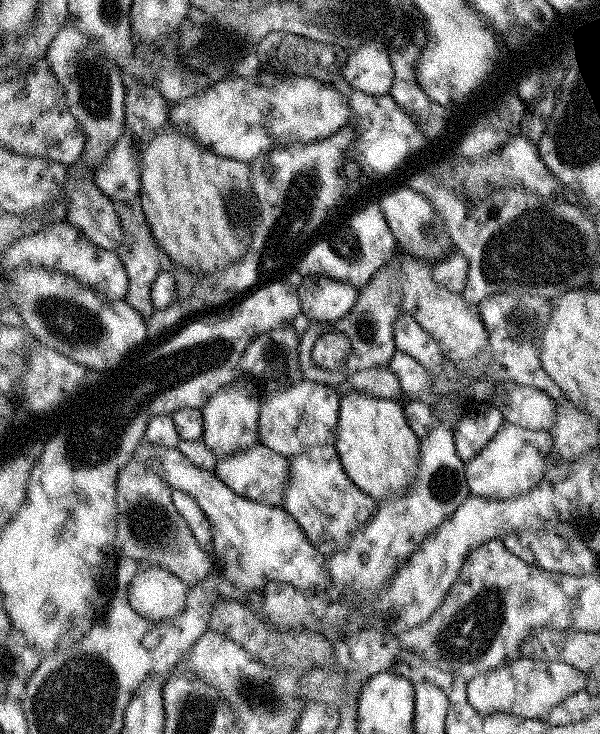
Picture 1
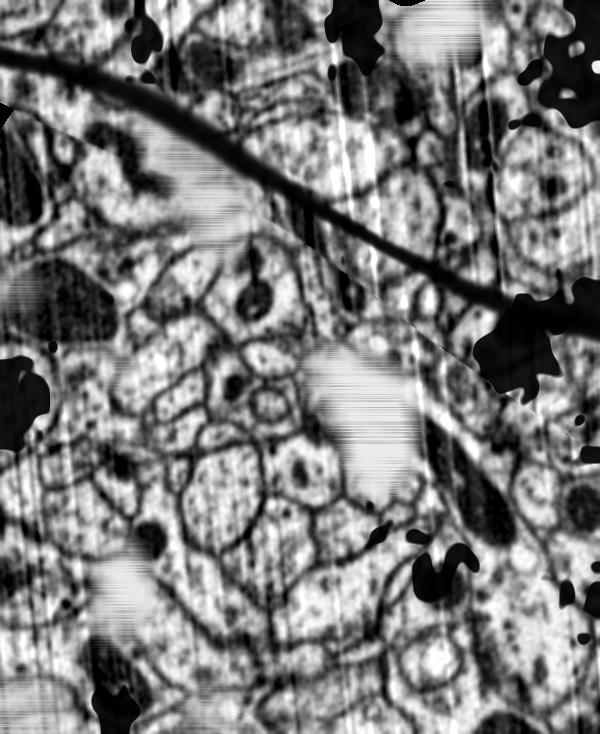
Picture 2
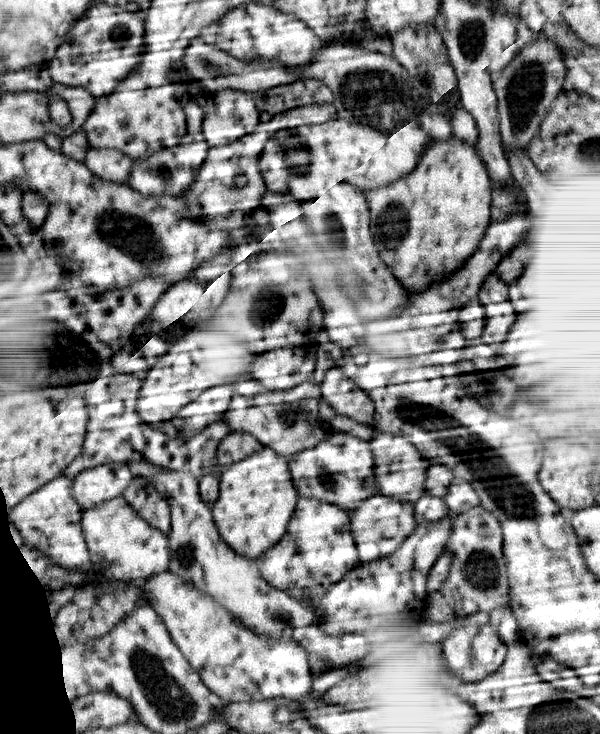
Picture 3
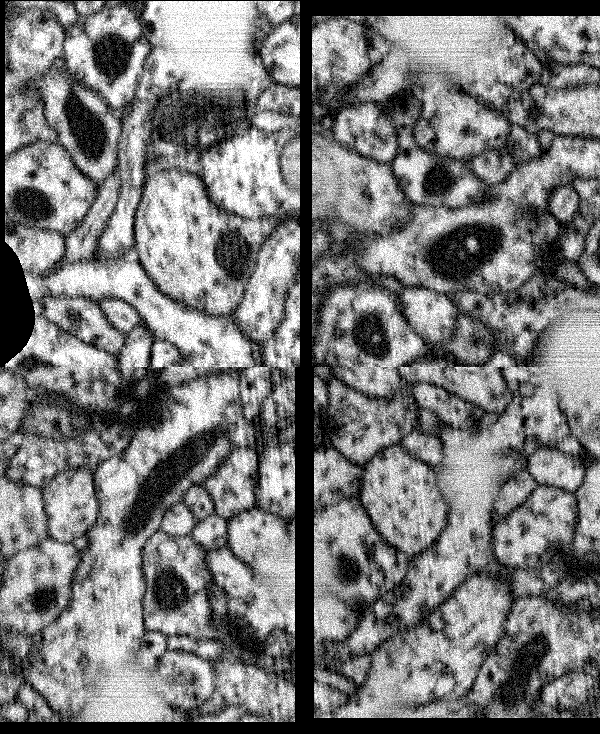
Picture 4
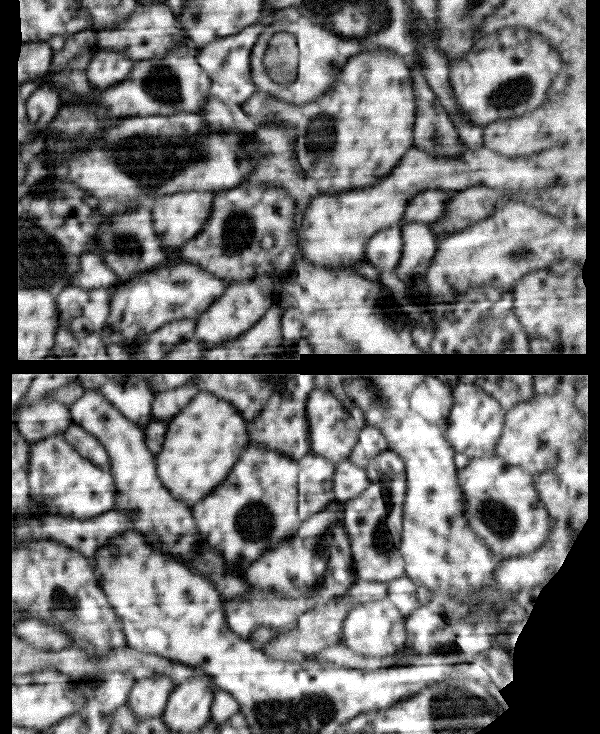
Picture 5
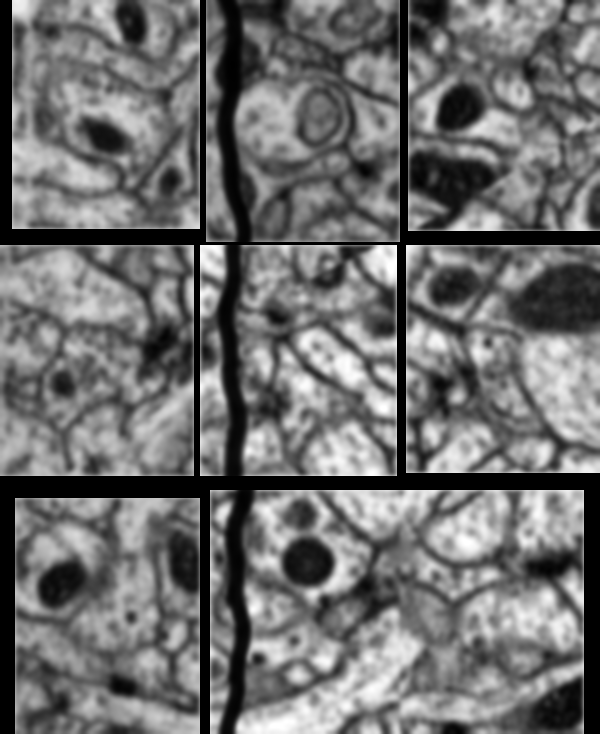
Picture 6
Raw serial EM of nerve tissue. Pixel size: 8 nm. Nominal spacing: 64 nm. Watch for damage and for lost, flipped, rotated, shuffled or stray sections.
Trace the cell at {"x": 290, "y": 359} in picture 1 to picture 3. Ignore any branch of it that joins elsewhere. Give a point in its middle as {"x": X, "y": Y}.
{"x": 338, "y": 390}

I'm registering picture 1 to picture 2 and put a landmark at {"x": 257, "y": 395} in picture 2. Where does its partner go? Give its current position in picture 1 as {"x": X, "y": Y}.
{"x": 342, "y": 340}

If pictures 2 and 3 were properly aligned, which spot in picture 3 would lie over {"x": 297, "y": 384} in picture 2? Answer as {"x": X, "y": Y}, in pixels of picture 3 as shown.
{"x": 314, "y": 392}

